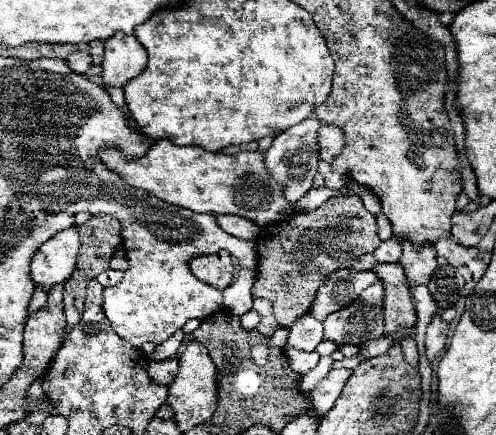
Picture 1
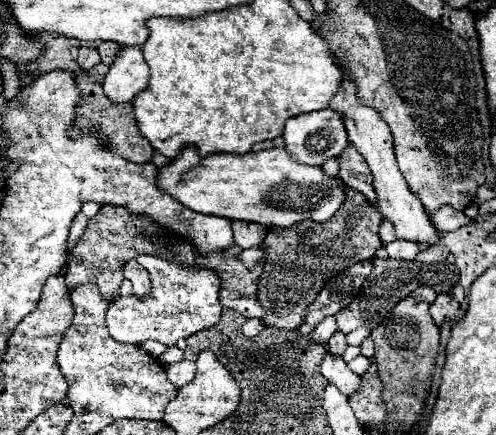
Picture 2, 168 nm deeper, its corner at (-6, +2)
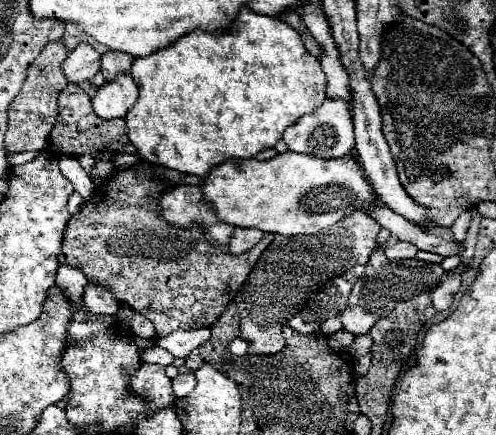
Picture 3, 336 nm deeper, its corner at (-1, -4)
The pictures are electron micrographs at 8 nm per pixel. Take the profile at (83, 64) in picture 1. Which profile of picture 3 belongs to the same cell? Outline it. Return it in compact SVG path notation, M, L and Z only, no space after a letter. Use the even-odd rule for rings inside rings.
M80 42L62 62L62 72L66 80L72 84L90 80L98 70L100 70L100 54L88 42Z

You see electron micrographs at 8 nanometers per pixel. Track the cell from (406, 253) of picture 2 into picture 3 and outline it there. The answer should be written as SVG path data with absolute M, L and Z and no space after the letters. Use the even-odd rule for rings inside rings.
M396 242L394 246L386 248L386 256L390 260L396 260L396 258L414 258L418 252L418 248L414 248L410 242Z

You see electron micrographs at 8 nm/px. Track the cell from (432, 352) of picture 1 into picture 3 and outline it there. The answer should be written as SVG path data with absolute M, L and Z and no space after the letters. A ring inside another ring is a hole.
M448 272L446 278L440 282L440 286L432 292L432 304L436 310L450 310L452 302L454 302L454 296L456 292L460 290L460 284L462 284L462 278L460 274L456 272Z

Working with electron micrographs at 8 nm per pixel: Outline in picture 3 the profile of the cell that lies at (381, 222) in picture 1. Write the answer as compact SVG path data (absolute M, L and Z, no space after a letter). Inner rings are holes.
M381 229L378 235L378 246L374 248L374 252L370 256L362 278L358 278L358 282L354 284L348 304L342 312L342 324L354 336L368 334L370 328L380 318L384 318L390 310L394 310L394 306L398 302L410 300L412 296L416 296L420 292L432 292L434 286L438 286L438 282L442 282L442 268L438 264L426 264L420 260L388 260L382 250L382 243L389 238L390 232Z

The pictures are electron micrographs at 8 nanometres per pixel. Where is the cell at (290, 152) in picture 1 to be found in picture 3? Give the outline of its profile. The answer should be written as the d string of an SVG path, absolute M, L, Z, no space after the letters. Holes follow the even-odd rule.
M326 98L322 106L306 116L302 116L294 126L286 128L284 142L288 150L302 152L318 158L340 158L354 150L354 130L352 130L352 116L350 104L346 100L330 100Z

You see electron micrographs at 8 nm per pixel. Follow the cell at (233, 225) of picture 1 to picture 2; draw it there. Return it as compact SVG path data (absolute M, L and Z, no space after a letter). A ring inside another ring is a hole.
M233 220L233 234L235 234L235 244L241 248L253 248L263 244L263 236L267 234L267 228L255 222L239 222Z

